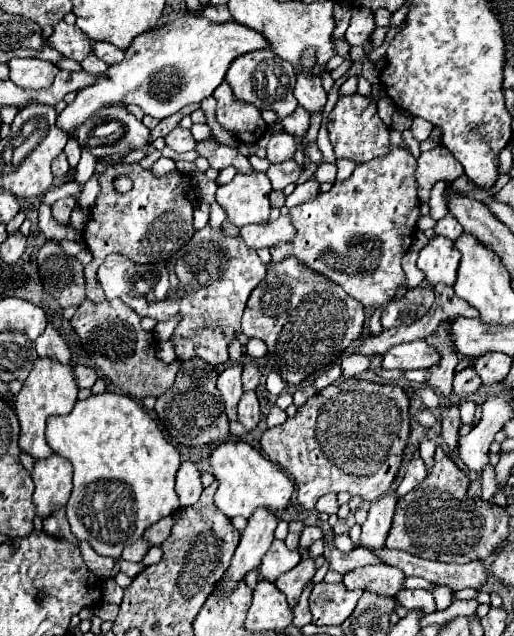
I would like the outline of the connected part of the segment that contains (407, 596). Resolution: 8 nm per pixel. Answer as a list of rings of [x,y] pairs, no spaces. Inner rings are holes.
[[[405,589],[401,595],[397,595],[397,601],[411,609],[411,607],[421,607],[425,609],[427,613],[433,613],[437,611],[435,607],[435,601],[433,601],[433,595],[427,591],[427,589]]]

